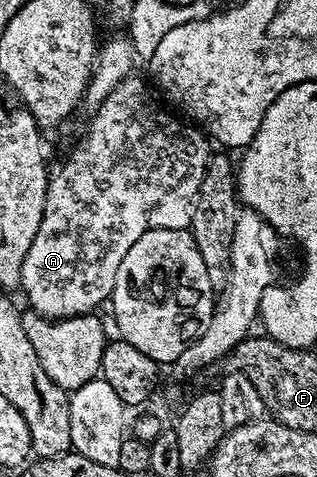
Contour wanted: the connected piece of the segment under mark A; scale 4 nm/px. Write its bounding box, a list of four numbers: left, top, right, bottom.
[19,77,210,320]

